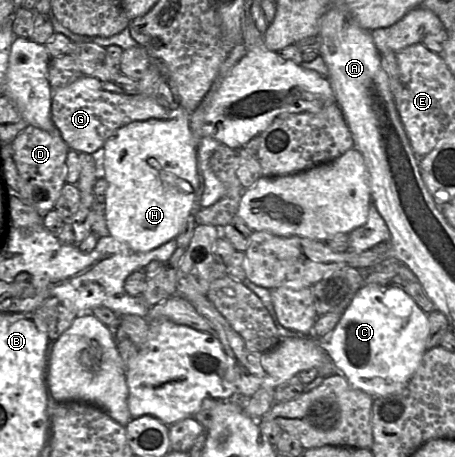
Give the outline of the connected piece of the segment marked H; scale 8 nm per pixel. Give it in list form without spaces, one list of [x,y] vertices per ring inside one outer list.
[[[183,106],[164,120],[134,121],[119,128],[103,145],[102,176],[107,182],[103,213],[109,235],[136,252],[145,252],[175,239],[186,218],[199,205],[200,175],[196,139],[190,128],[190,111]]]

